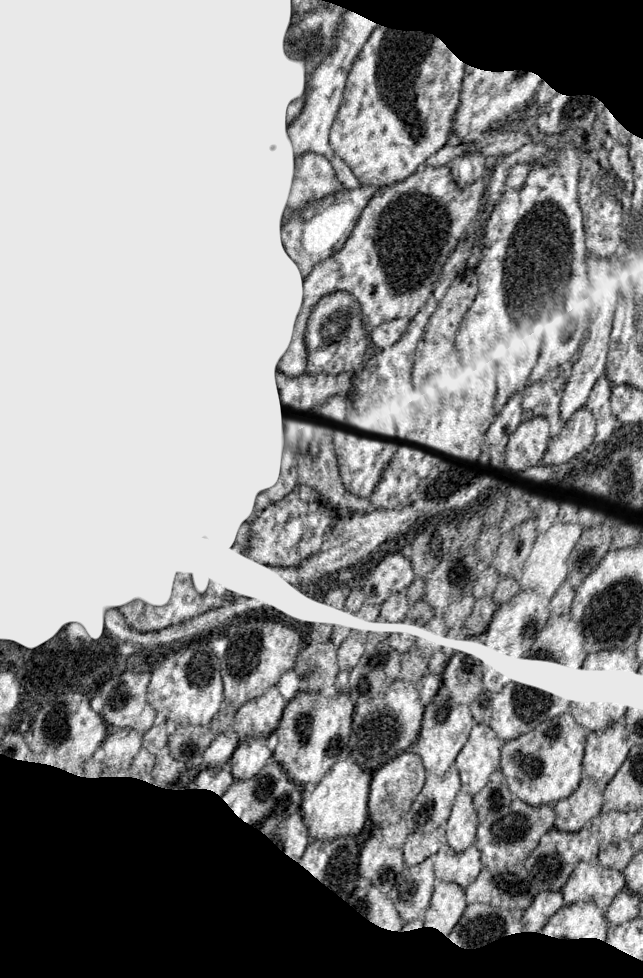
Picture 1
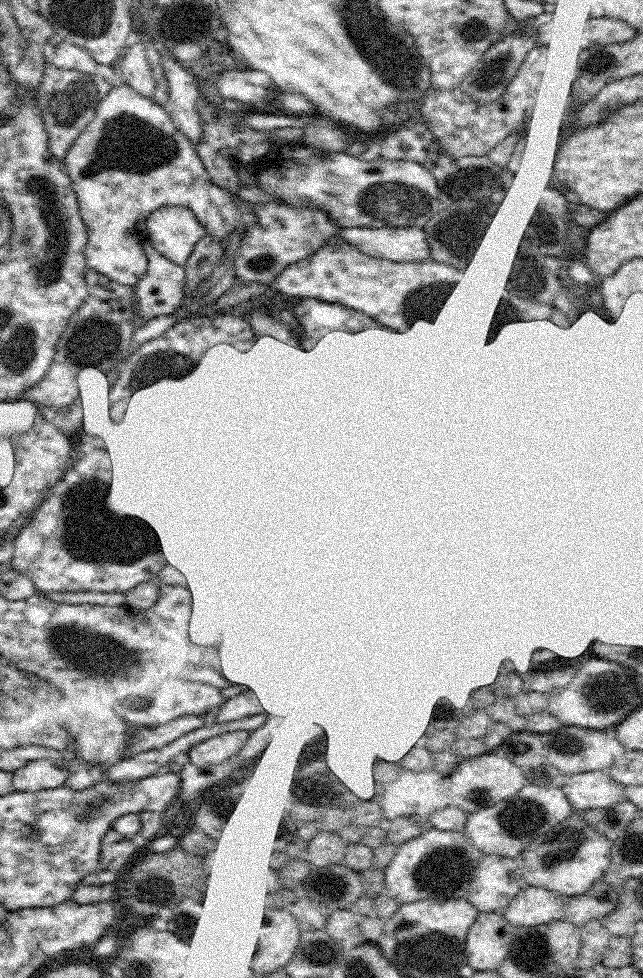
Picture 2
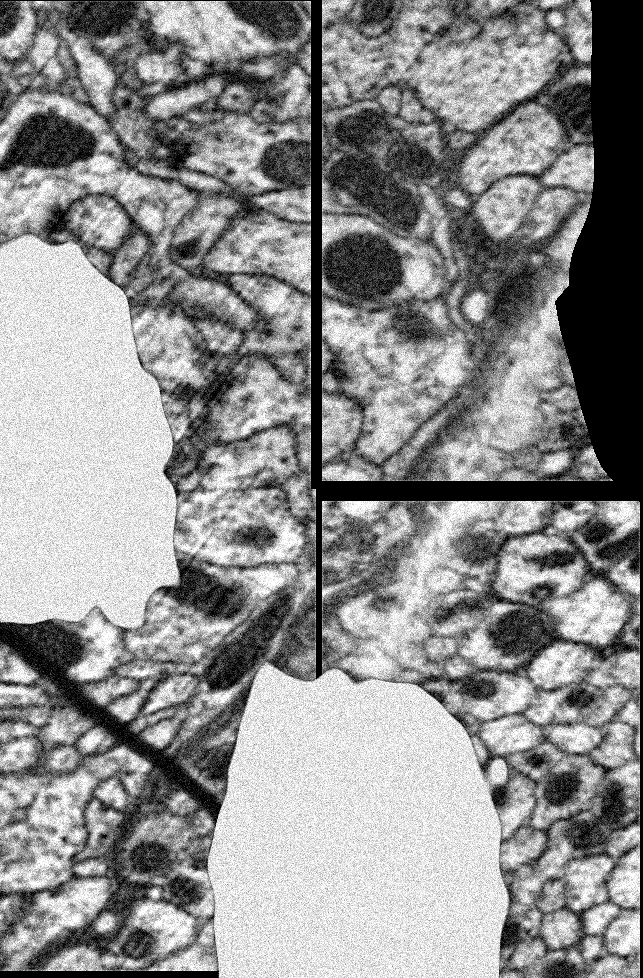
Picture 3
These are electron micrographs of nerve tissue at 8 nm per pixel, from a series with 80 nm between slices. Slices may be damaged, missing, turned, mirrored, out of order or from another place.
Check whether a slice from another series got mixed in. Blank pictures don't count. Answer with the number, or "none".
none

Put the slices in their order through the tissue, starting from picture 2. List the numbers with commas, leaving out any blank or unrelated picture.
2, 3, 1

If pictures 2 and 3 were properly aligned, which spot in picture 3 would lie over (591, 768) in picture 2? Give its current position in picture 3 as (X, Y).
(507, 711)

